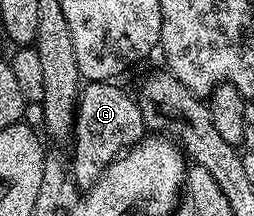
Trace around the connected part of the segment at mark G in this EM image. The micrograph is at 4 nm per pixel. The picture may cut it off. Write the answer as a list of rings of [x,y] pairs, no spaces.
[[[92,80],[81,85],[72,133],[74,160],[72,156],[68,164],[73,183],[75,180],[79,189],[90,189],[110,163],[147,135],[148,129],[137,99],[116,85],[117,83],[104,80]]]

